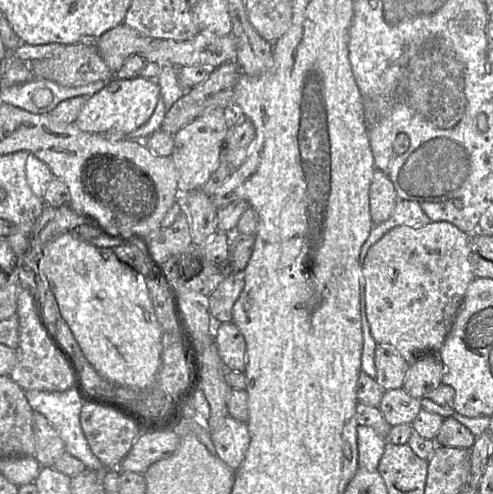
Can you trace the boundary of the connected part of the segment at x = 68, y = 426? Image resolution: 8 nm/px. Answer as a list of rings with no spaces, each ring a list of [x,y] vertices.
[[[73,387],[60,392],[44,392],[36,390],[28,390],[24,392],[33,411],[42,414],[58,432],[64,442],[65,451],[68,454],[80,460],[87,469],[93,470],[101,475],[108,470],[93,454],[83,433],[80,423],[80,412],[83,402],[80,400]]]

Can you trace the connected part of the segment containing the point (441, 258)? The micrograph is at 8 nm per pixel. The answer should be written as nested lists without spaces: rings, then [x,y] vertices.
[[[431,222],[420,228],[398,226],[368,250],[362,275],[365,281],[366,316],[377,344],[393,347],[409,364],[426,353],[438,353],[450,333],[469,284],[476,278],[470,266],[470,234],[449,222]]]

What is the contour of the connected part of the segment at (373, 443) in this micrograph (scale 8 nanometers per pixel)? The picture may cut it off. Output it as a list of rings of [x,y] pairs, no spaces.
[[[358,424],[358,467],[369,472],[377,471],[387,441],[388,438],[379,436],[373,428]]]

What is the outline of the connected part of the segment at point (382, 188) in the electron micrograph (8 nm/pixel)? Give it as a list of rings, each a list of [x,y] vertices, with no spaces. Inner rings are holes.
[[[376,169],[369,189],[370,215],[374,225],[381,224],[392,216],[397,200],[388,173]]]

